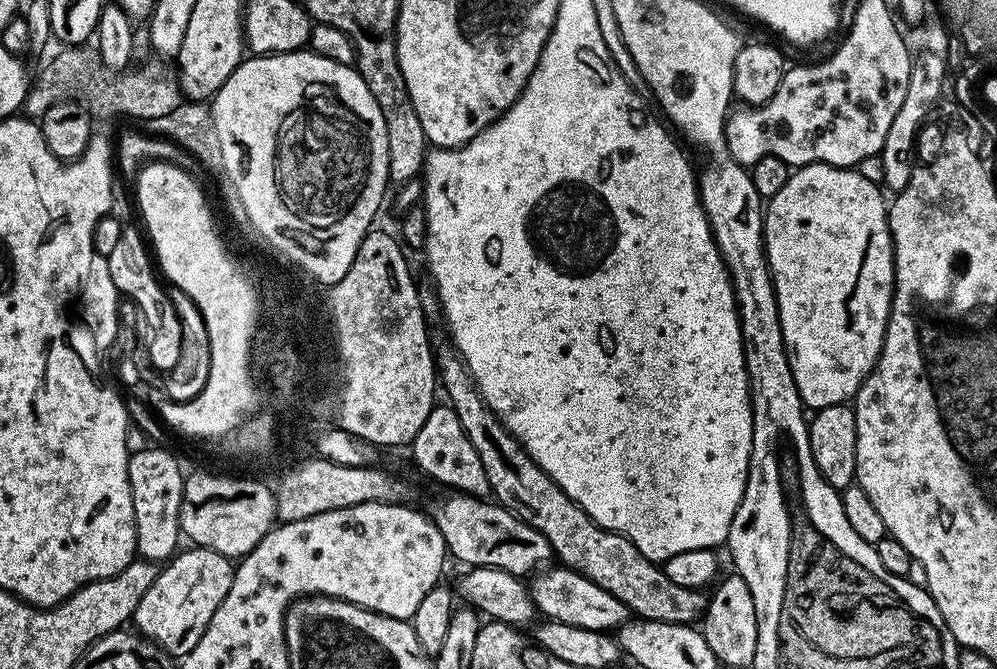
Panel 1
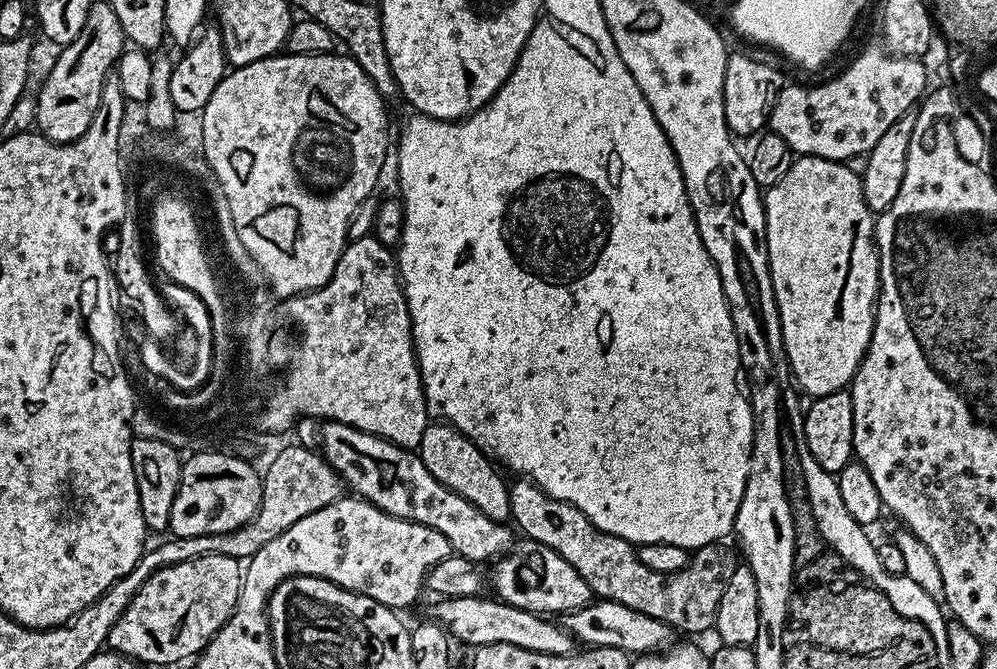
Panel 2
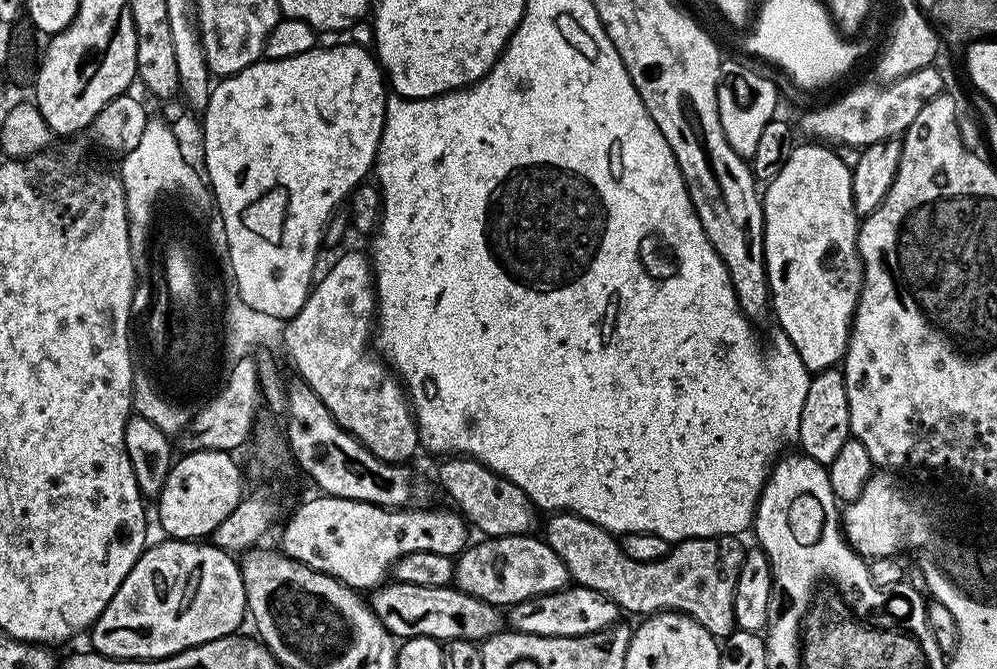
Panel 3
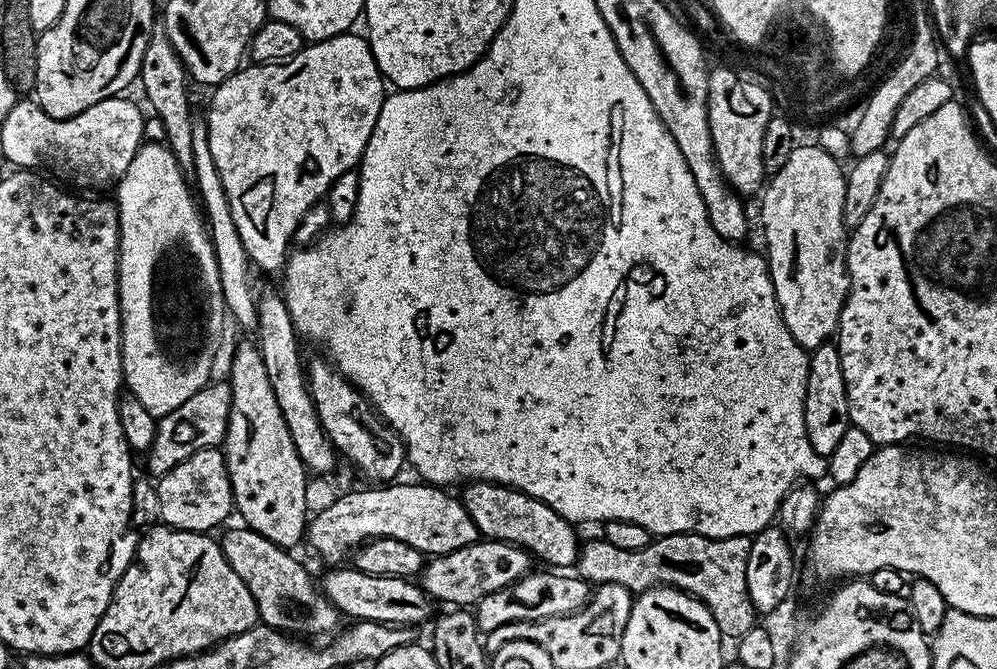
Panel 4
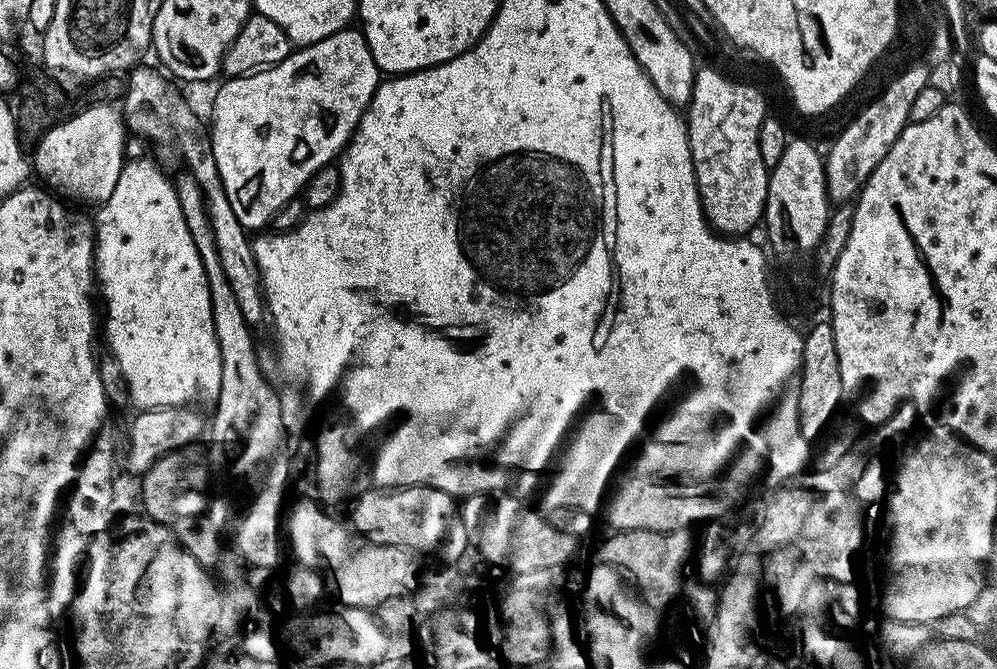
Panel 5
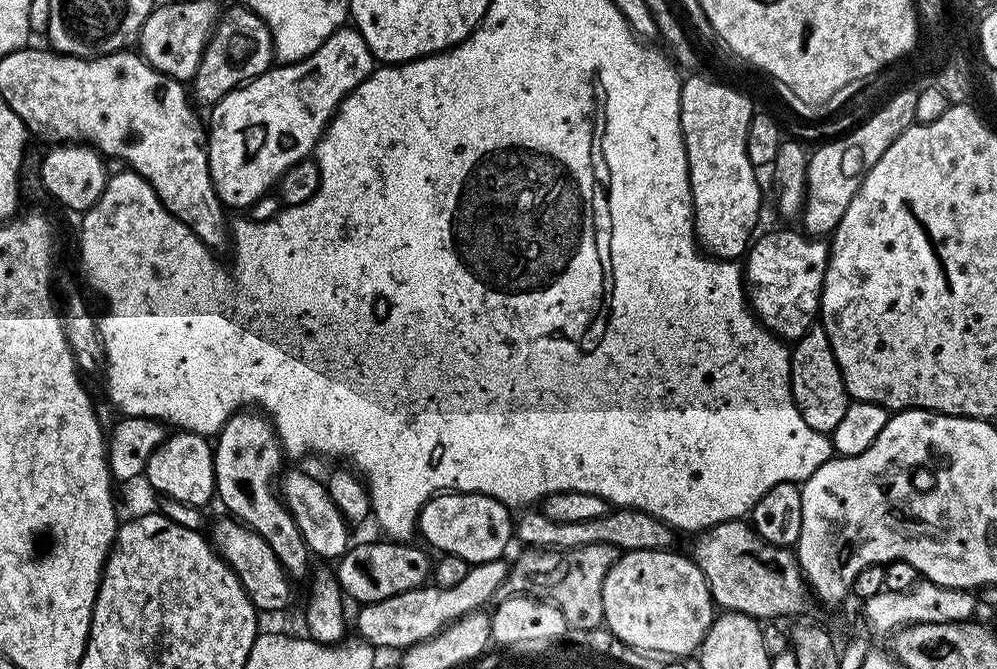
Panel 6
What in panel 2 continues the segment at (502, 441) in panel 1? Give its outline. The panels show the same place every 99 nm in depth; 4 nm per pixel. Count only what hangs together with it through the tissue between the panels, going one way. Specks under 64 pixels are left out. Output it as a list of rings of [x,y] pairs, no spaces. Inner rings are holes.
[[[516,478],[516,481],[511,481],[508,497],[512,511],[511,523],[517,529],[520,527],[527,539],[538,542],[542,546],[550,546],[550,550],[554,550],[554,554],[562,554],[562,558],[566,558],[566,562],[570,562],[574,566],[574,570],[578,570],[578,574],[582,574],[582,578],[597,597],[613,600],[614,603],[621,603],[622,606],[628,606],[632,610],[649,615],[650,618],[660,619],[677,633],[704,632],[707,628],[709,630],[715,625],[722,592],[726,589],[726,584],[730,581],[731,575],[734,574],[738,565],[737,553],[723,548],[725,546],[723,543],[707,544],[695,549],[691,553],[688,564],[677,572],[652,572],[649,567],[639,561],[637,549],[627,540],[618,538],[614,534],[600,532],[589,522],[586,514],[582,514],[582,510],[578,510],[573,504],[550,498],[531,480]]]

